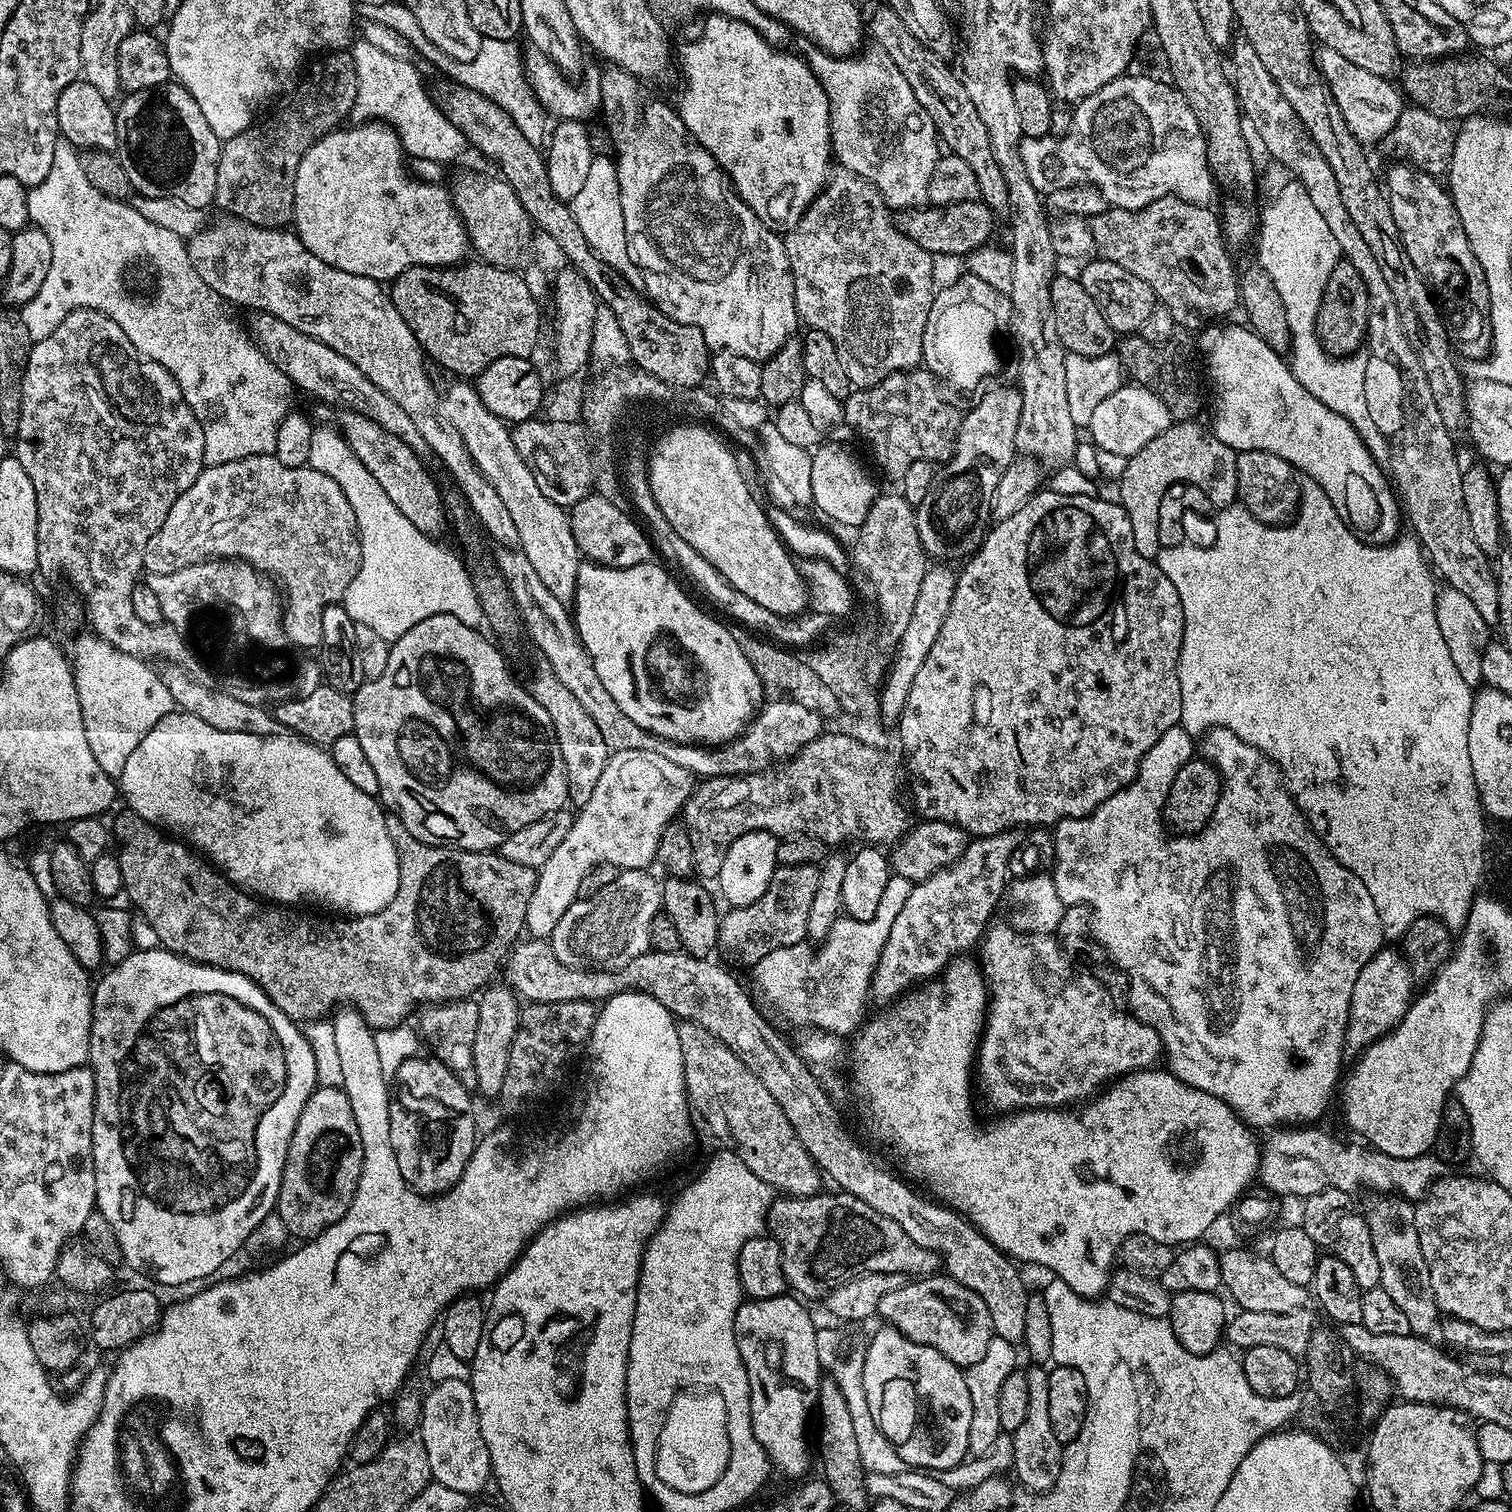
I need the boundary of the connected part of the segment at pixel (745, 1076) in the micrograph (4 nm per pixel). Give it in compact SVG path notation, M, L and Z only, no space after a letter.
M680 1020L676 1029L678 1042L682 1046L682 1066L688 1103L698 1116L700 1111L700 1116L708 1123L709 1130L718 1139L729 1140L732 1143L729 1145L738 1154L738 1158L742 1158L742 1162L746 1162L746 1166L750 1166L750 1170L754 1170L754 1174L758 1174L758 1178L762 1178L762 1182L766 1182L777 1193L788 1198L817 1195L821 1191L822 1173L810 1158L806 1146L802 1146L798 1134L794 1134L794 1126L790 1126L786 1114L782 1114L782 1106L774 1102L770 1090L766 1090L761 1080L746 1067L746 1062L742 1062L742 1058L738 1058L738 1054L734 1054L734 1050L730 1050L726 1042L714 1038L710 1030L702 1030L702 1026L689 1020Z

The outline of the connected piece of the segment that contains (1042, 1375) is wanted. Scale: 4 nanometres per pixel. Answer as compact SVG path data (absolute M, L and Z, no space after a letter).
M1032 1366L1026 1371L1026 1386L1030 1386L1030 1403L1026 1409L1026 1418L1018 1430L1011 1433L1013 1442L1012 1468L1020 1479L1019 1487L1037 1494L1049 1492L1058 1482L1058 1474L1062 1466L1064 1445L1054 1438L1054 1430L1050 1430L1050 1382L1049 1369L1044 1366Z

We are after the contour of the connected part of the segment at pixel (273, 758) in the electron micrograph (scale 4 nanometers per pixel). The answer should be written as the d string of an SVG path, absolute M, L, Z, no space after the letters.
M173 710L168 716L163 716L134 746L134 750L126 758L126 766L118 773L118 792L125 800L127 811L138 814L146 822L155 824L157 828L173 837L187 842L195 851L203 854L223 875L232 881L235 887L268 902L280 906L296 906L299 900L309 900L312 904L325 904L328 908L337 908L337 913L349 917L369 916L381 912L384 907L398 894L400 885L400 863L394 842L390 842L390 834L384 821L386 812L378 803L377 797L362 794L358 786L354 786L338 770L331 751L325 750L319 744L310 744L307 740L295 734L277 734L275 736L259 736L258 734L238 734L230 730L216 730L202 718L194 718L189 712Z

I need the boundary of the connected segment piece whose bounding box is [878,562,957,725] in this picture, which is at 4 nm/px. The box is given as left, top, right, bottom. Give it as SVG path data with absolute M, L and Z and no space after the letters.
M944 562L929 567L922 578L922 586L918 590L918 602L914 602L914 618L910 618L906 630L898 637L900 653L892 660L892 670L888 674L888 681L884 689L879 689L879 719L895 725L899 721L902 710L906 706L906 698L910 698L910 686L914 686L914 678L918 670L922 670L922 662L926 662L926 654L930 654L938 634L942 631L942 622L946 622L946 614L950 614L950 602L954 602L956 589L955 571L951 572L949 565Z

